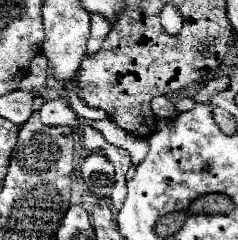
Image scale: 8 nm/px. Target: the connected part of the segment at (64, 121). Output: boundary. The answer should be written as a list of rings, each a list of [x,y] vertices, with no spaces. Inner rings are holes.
[[[60,98],[46,100],[40,114],[42,114],[42,124],[48,124],[48,126],[77,126],[78,116]]]

